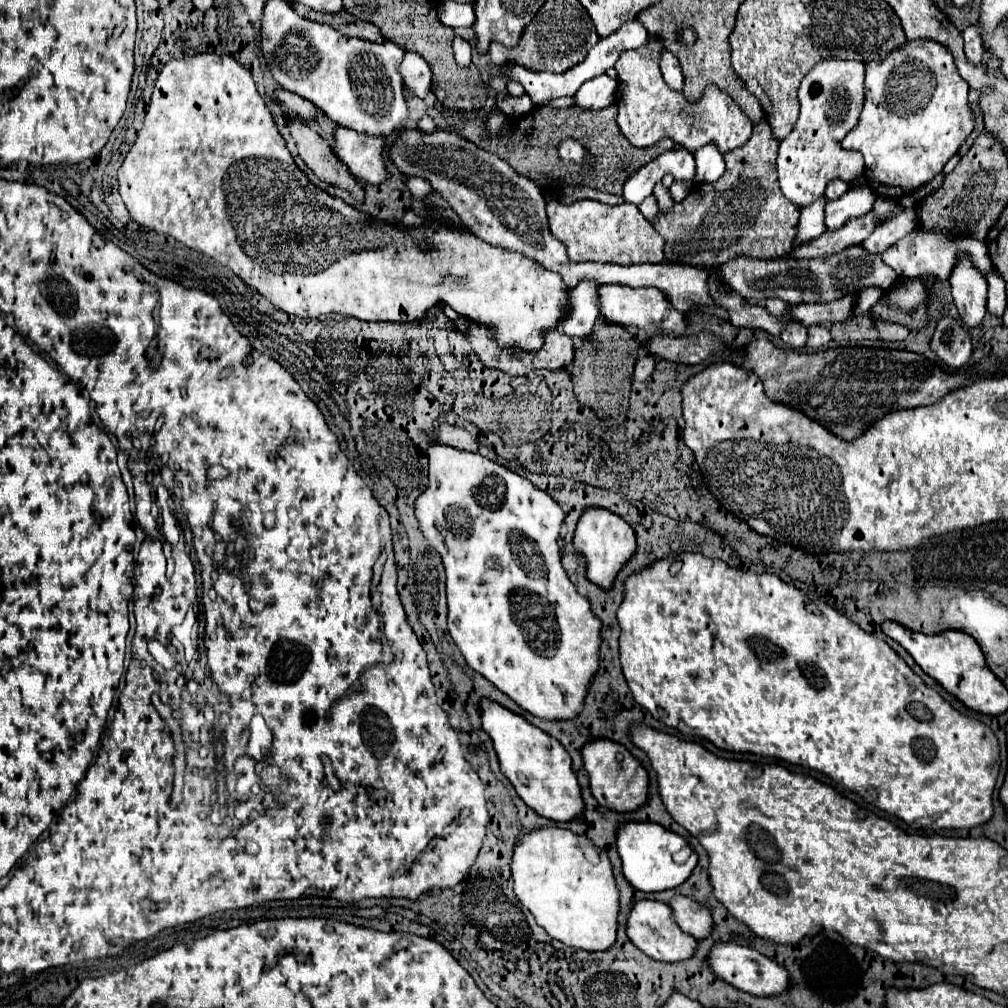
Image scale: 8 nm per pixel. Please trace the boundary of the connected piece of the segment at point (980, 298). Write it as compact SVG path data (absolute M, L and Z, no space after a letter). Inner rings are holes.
M961 253L951 271L949 281L951 281L951 293L953 293L961 321L967 327L977 327L987 313L987 309L985 309L985 299L987 299L985 275L979 269L975 269L975 265L967 253Z

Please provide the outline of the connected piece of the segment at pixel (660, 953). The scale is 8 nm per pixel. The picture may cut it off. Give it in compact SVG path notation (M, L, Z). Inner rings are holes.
M641 899L633 903L627 915L627 937L631 939L631 943L635 943L635 947L639 947L651 959L667 961L667 963L689 959L697 947L697 941L691 935L683 933L677 927L677 923L671 919L669 905L661 901L651 901L651 899Z

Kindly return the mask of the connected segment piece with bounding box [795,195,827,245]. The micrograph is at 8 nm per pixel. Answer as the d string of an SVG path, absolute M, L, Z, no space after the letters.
M823 195L823 199L817 199L815 203L811 203L811 207L801 209L801 219L799 219L801 229L795 239L795 245L801 241L807 241L811 237L819 237L821 233L827 231L827 227L823 225L823 205L827 205L825 195Z

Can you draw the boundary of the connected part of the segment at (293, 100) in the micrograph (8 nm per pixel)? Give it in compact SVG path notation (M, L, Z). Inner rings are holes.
M277 89L277 103L283 107L285 113L299 115L303 121L315 121L315 117L317 117L317 107L311 101L303 99L295 93L289 93L285 89Z

